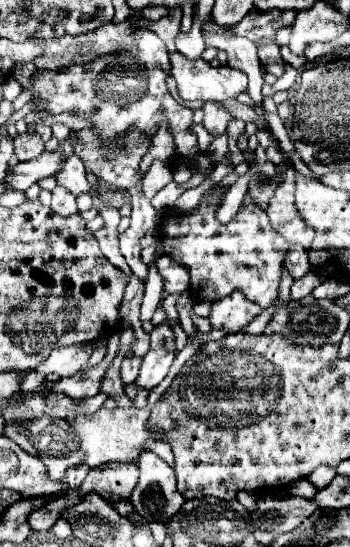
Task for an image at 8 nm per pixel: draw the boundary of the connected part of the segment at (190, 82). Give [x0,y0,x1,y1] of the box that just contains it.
[171,52,247,102]

